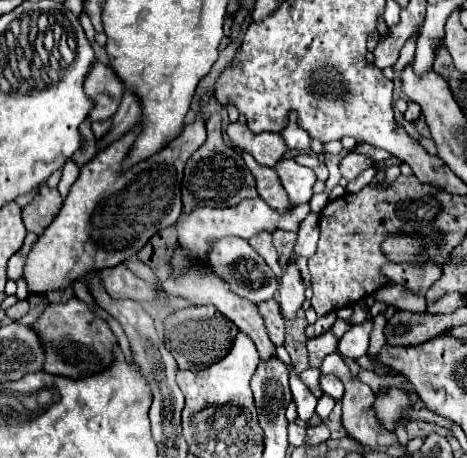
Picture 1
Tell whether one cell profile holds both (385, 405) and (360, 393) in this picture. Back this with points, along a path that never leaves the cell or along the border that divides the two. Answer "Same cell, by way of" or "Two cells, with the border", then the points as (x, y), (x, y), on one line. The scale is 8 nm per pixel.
Two cells, with the border (376, 394), (377, 400), (374, 402), (374, 408), (378, 418), (383, 422), (383, 427), (395, 431)

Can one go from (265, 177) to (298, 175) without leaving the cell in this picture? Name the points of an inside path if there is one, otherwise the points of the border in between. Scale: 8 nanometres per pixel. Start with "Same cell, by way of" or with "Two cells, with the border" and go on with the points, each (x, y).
Two cells, with the border (274, 167), (274, 170), (276, 171), (276, 174), (279, 178), (279, 183), (282, 185), (283, 191), (286, 191), (287, 201), (291, 209)

